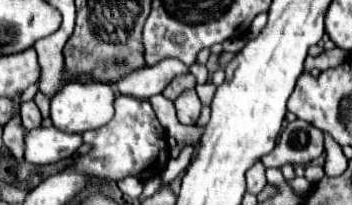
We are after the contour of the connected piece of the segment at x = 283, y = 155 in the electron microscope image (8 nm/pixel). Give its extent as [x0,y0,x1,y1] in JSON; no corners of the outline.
[261,121,323,169]

